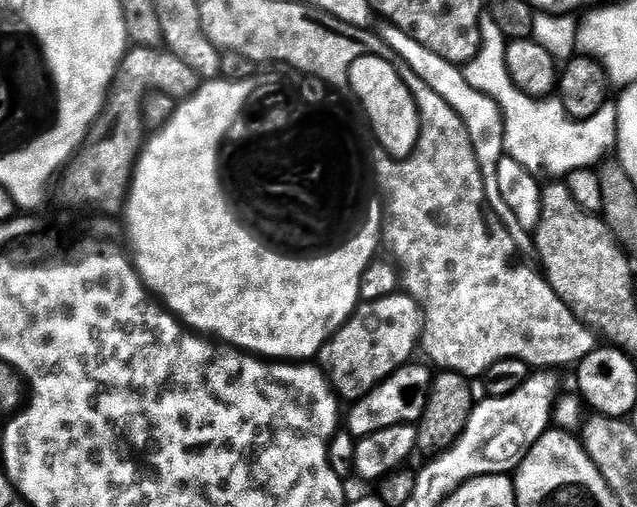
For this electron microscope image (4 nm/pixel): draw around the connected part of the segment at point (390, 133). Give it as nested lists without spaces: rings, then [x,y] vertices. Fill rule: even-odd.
[[[364,55],[349,67],[346,84],[355,92],[354,100],[381,147],[390,157],[402,159],[415,150],[419,138],[419,112],[413,95],[409,95],[408,82],[403,81],[394,64],[394,60],[386,57]]]

